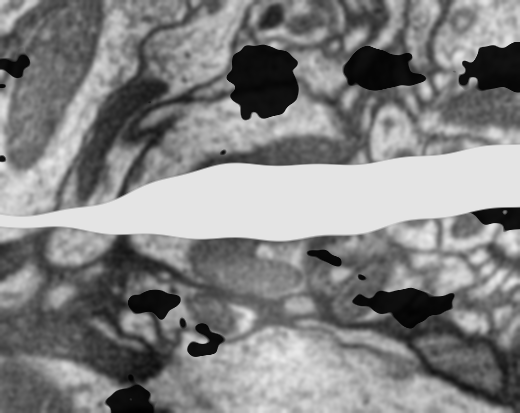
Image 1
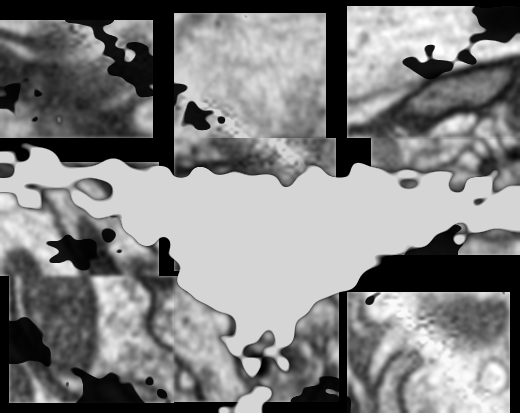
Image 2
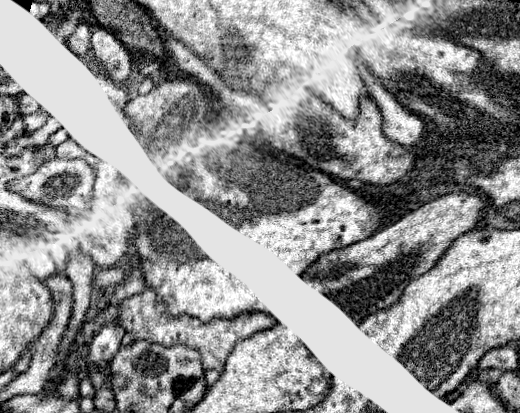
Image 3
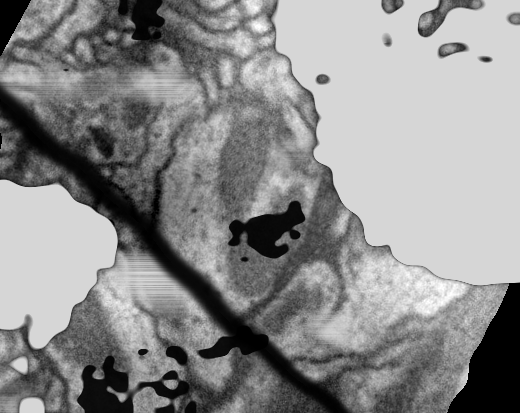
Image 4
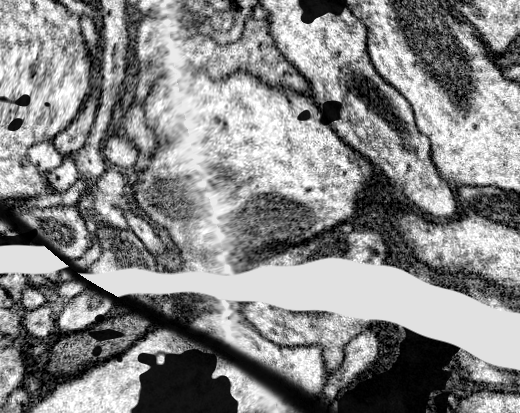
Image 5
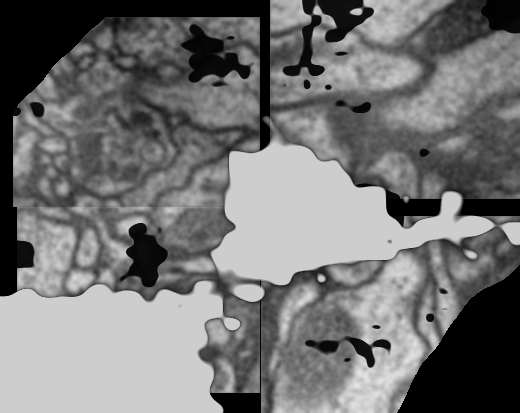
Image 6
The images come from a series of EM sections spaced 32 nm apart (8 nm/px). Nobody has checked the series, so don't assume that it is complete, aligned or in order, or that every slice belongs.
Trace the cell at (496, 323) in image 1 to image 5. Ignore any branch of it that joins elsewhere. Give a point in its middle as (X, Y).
(38, 320)

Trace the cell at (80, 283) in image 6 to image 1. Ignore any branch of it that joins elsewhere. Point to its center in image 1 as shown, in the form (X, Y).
(440, 80)

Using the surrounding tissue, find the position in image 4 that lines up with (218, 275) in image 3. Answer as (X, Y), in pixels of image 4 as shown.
(198, 196)

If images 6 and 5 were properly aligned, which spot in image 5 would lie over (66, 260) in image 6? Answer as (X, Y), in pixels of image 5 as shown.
(49, 131)

